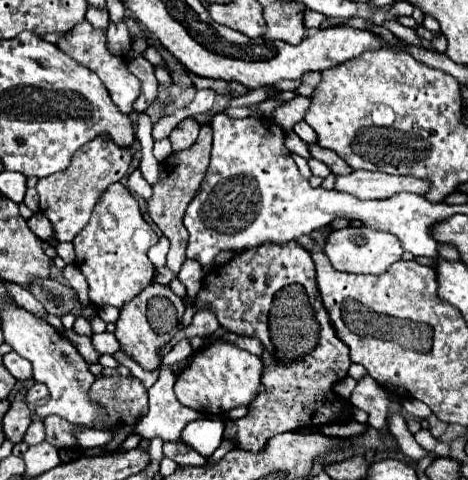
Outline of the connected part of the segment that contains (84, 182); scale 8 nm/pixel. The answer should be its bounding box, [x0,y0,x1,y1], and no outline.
[36,136,132,242]

